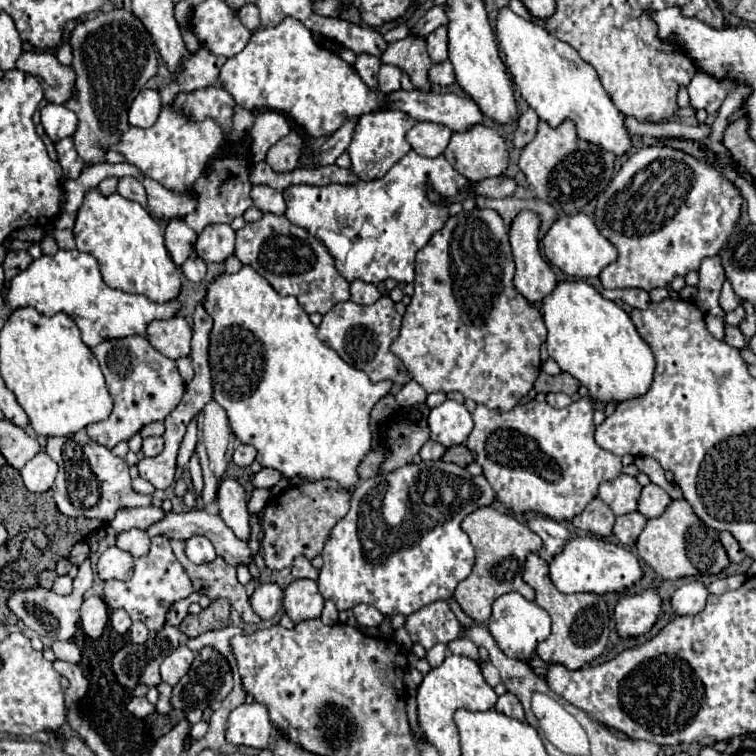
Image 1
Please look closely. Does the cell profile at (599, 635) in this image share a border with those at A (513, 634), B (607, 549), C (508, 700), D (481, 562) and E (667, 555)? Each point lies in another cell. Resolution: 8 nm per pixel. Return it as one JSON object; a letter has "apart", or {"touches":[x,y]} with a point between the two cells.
{"A":{"touches":[550,619]},"B":{"touches":[567,593]},"C":"apart","D":{"touches":[523,571]},"E":"apart"}

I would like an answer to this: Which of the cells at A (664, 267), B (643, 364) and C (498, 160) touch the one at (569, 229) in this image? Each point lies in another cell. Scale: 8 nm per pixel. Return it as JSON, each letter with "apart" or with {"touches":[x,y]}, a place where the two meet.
{"A":{"touches":[608,241]},"B":{"touches":[577,278]},"C":"apart"}

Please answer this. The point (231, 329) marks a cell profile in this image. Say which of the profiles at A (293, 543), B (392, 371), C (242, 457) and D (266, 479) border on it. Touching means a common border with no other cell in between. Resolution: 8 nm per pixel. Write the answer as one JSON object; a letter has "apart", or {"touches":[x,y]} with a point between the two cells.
{"A":{"touches":[327,478]},"B":{"touches":[348,363]},"C":{"touches":[250,445]},"D":{"touches":[275,469]}}

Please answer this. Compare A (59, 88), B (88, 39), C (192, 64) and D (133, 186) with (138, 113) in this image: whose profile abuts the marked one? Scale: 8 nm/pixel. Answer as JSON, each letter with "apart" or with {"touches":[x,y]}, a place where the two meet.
{"A":"apart","B":{"touches":[130,106]},"C":{"touches":[159,98]},"D":"apart"}

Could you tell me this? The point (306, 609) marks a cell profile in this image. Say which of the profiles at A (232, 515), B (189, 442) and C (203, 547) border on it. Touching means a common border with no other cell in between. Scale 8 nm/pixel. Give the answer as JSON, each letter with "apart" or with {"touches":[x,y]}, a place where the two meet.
{"A":"apart","B":"apart","C":"apart"}

